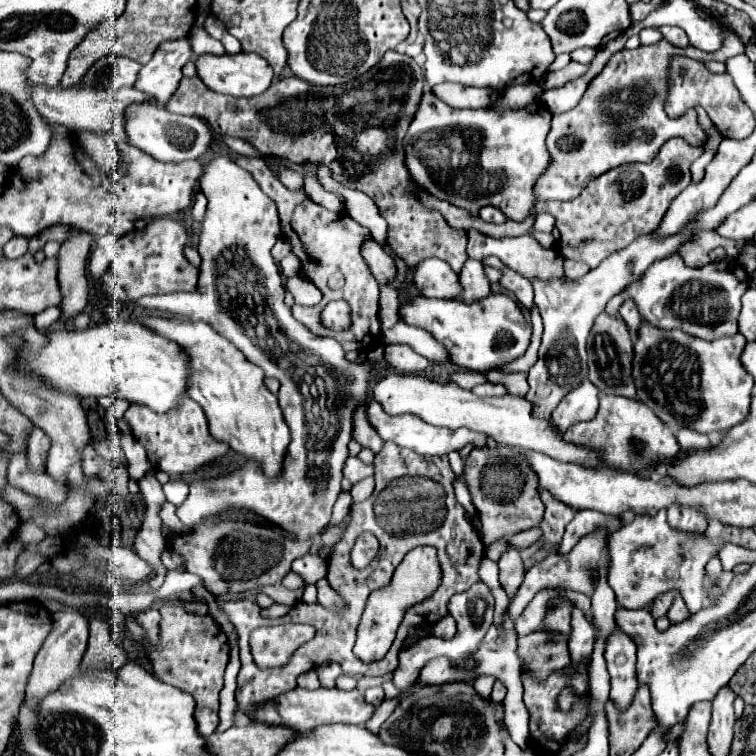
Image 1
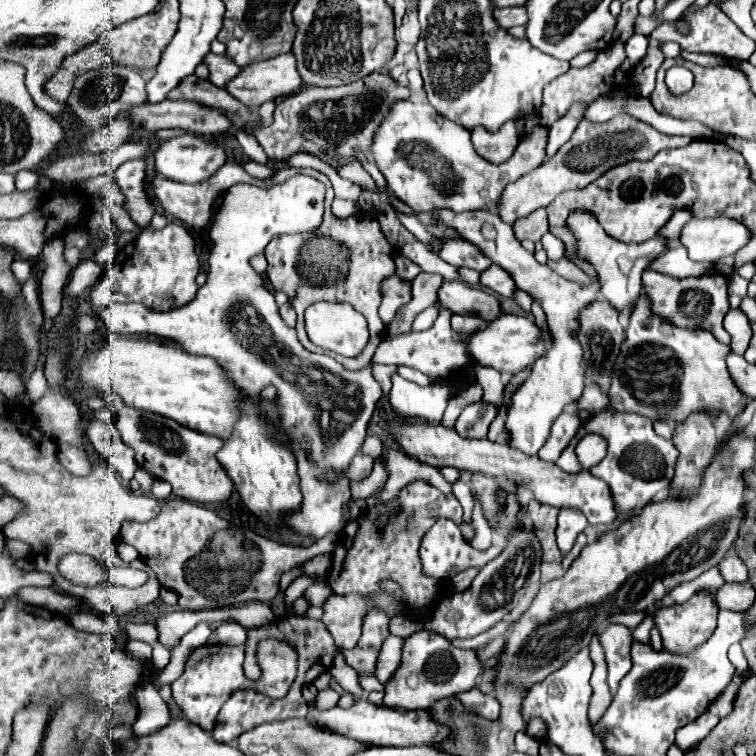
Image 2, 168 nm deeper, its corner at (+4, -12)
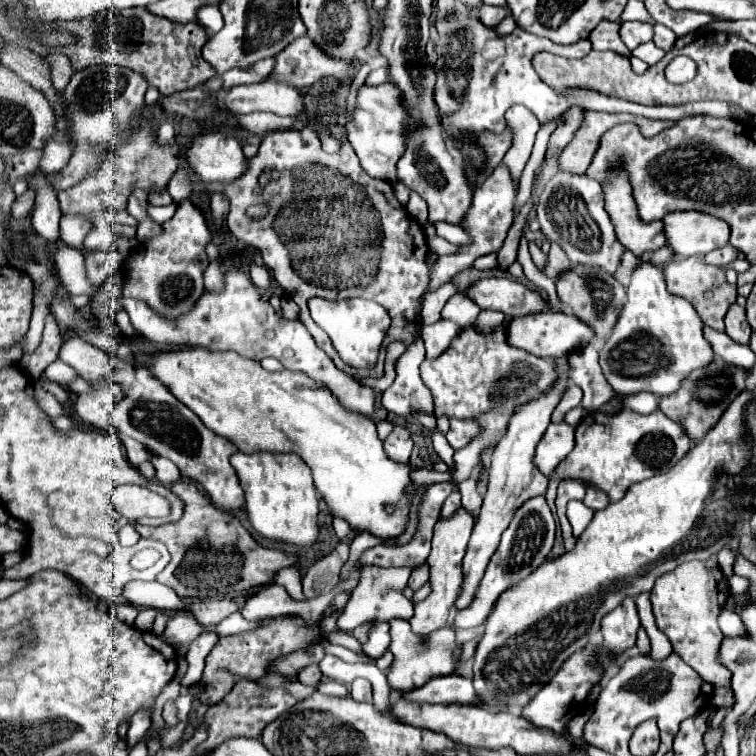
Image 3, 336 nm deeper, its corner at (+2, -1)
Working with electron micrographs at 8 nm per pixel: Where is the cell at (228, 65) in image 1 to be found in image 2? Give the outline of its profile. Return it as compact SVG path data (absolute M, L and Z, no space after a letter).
M288 52L288 54L280 54L276 58L270 58L270 60L250 64L248 68L242 68L240 76L236 76L236 80L230 80L224 88L228 92L232 92L232 96L236 96L242 104L246 104L250 108L258 108L264 102L270 102L276 98L286 98L286 96L298 92L302 88L302 84L304 82L296 70L296 56L292 52Z

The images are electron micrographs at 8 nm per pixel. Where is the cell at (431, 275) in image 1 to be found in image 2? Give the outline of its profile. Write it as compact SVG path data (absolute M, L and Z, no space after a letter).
M462 280L444 282L438 290L438 298L442 306L452 310L454 314L472 314L480 316L486 322L492 322L502 314L500 302L494 294L464 284Z

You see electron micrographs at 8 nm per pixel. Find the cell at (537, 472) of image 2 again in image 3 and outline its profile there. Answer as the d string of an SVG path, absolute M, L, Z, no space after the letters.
M586 481L584 485L586 485L586 497L582 499L582 503L586 507L590 507L594 511L600 511L600 509L604 509L610 503L606 493L600 493L600 489L594 489L594 485L590 485L590 481Z

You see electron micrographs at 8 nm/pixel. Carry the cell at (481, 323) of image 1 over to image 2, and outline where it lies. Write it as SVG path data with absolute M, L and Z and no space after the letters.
M502 314L498 320L492 320L484 330L478 330L474 336L470 336L466 344L472 360L502 372L502 376L508 378L530 368L538 358L542 358L552 344L552 336L548 330L540 330L528 316Z

